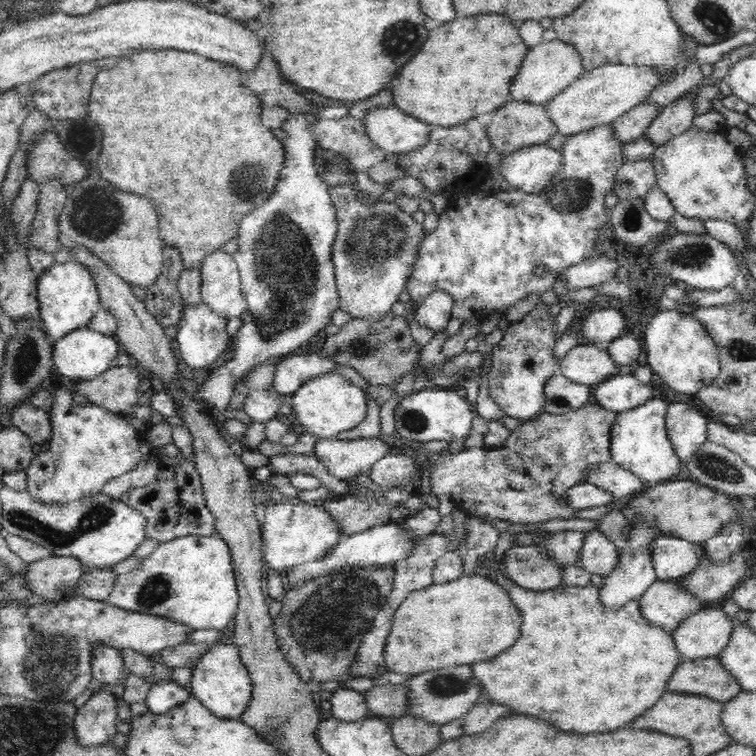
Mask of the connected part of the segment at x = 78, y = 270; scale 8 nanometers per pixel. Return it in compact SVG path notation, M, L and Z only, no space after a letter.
M74 260L66 263L56 263L44 277L40 277L42 315L47 330L54 341L68 337L68 334L88 328L103 307L94 278L86 265Z

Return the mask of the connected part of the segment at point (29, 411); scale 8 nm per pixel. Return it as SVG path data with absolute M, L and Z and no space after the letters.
M29 404L15 406L12 422L31 439L32 444L52 444L53 417L50 413Z

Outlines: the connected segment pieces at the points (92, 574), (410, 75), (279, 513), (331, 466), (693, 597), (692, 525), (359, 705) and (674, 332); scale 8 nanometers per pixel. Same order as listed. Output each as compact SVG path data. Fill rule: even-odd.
M90 567L86 570L80 584L80 590L76 595L88 600L105 601L112 594L118 576L110 568Z
M478 14L472 18L442 23L438 28L430 30L430 38L418 52L418 58L406 64L402 68L402 76L392 82L396 106L416 118L443 127L458 125L481 114L494 112L513 100L512 84L521 74L520 68L530 49L530 44L524 42L516 26L512 26L512 20L504 14ZM478 22L486 22L486 28L490 24L490 30L480 32L476 28Z
M284 501L267 504L261 518L267 563L278 571L326 561L329 553L338 548L342 536L348 536L336 515L320 503L300 502L294 505Z
M322 437L314 450L320 455L330 476L342 481L354 479L360 474L370 477L374 466L395 451L394 445L379 437L350 442L340 442L335 437Z
M656 579L640 597L646 617L664 629L676 629L686 618L702 610L705 601L686 585L668 579Z
M686 476L678 478L676 481L651 485L645 492L638 494L626 503L622 508L622 513L630 519L631 523L635 521L635 514L640 511L650 513L650 515L656 513L664 536L694 539L694 541L704 543L716 536L716 533L727 520L735 517L736 510L732 508L730 500L731 496L722 491Z
M338 687L331 696L332 714L340 719L359 719L370 716L366 691Z
M670 308L659 310L646 325L648 364L661 383L679 394L696 394L720 374L719 347L704 324L693 313Z

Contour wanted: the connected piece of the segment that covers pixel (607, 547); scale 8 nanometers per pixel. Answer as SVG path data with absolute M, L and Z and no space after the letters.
M596 529L588 532L582 563L594 575L609 575L614 572L620 561L620 551L608 535Z

